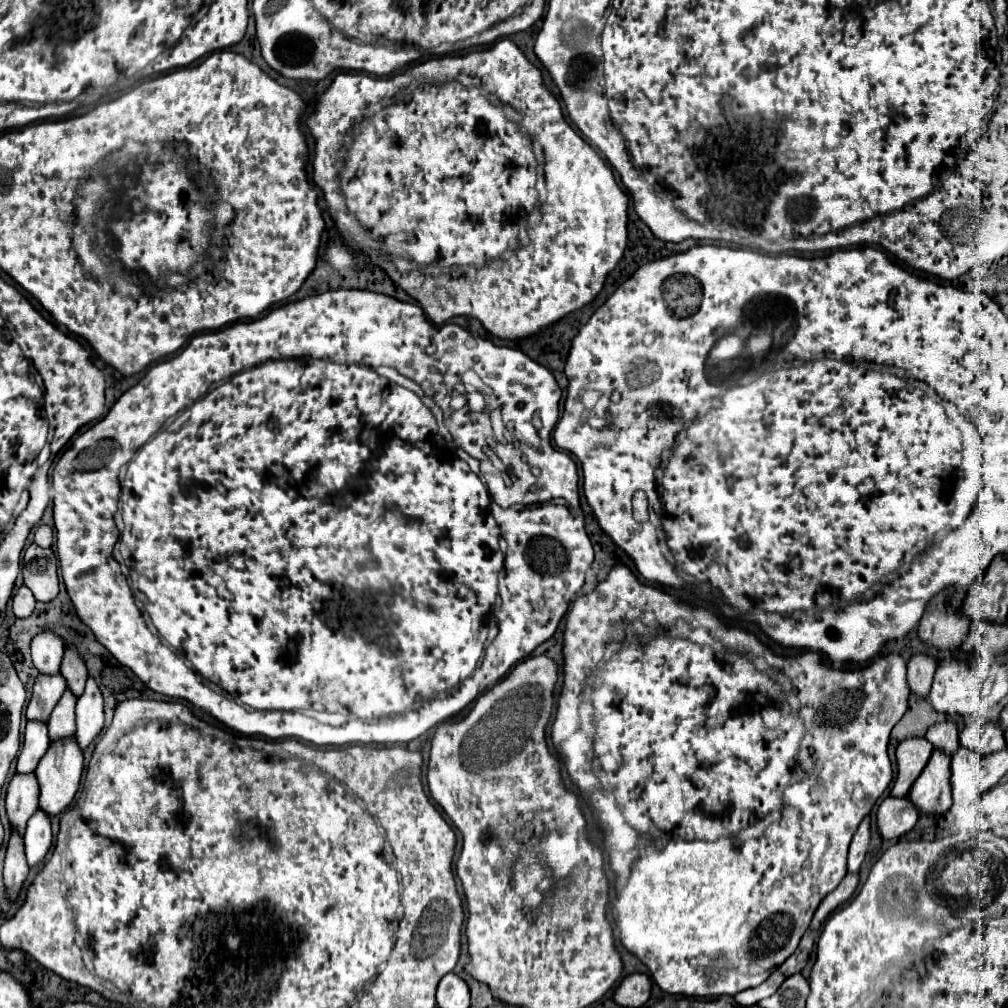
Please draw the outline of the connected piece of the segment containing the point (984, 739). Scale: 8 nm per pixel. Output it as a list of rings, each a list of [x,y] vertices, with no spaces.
[[[997,720],[991,722],[967,722],[959,734],[959,742],[965,748],[975,750],[979,756],[1005,748],[1003,728]]]

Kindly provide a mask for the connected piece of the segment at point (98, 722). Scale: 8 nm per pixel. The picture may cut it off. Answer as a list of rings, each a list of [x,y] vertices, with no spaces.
[[[89,676],[85,692],[77,700],[77,742],[85,750],[103,728],[103,696],[97,682]]]

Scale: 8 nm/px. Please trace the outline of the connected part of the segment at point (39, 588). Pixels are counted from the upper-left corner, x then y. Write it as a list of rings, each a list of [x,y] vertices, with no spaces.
[[[31,544],[23,554],[23,582],[37,600],[49,602],[59,594],[57,560],[53,550]]]

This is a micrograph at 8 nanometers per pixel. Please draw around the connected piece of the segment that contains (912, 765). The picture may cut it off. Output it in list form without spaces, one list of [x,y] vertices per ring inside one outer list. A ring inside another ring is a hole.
[[[907,738],[897,746],[897,764],[899,774],[893,784],[891,796],[907,796],[913,782],[923,772],[929,756],[933,752],[933,744],[925,738]]]

